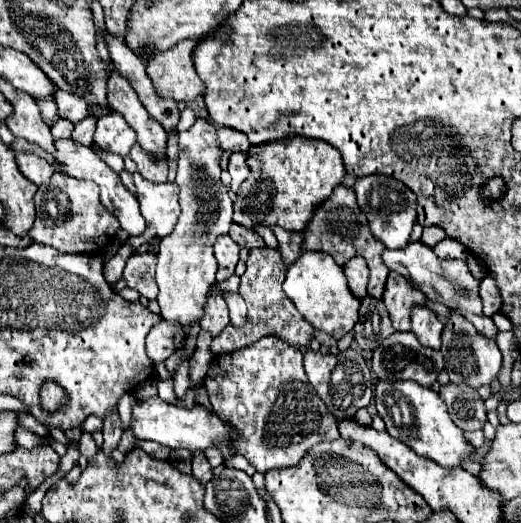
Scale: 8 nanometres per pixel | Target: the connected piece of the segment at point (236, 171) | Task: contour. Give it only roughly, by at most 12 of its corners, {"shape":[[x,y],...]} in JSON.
{"shape":[[232,153],[228,173],[232,191],[236,191],[250,175],[246,153]]}

